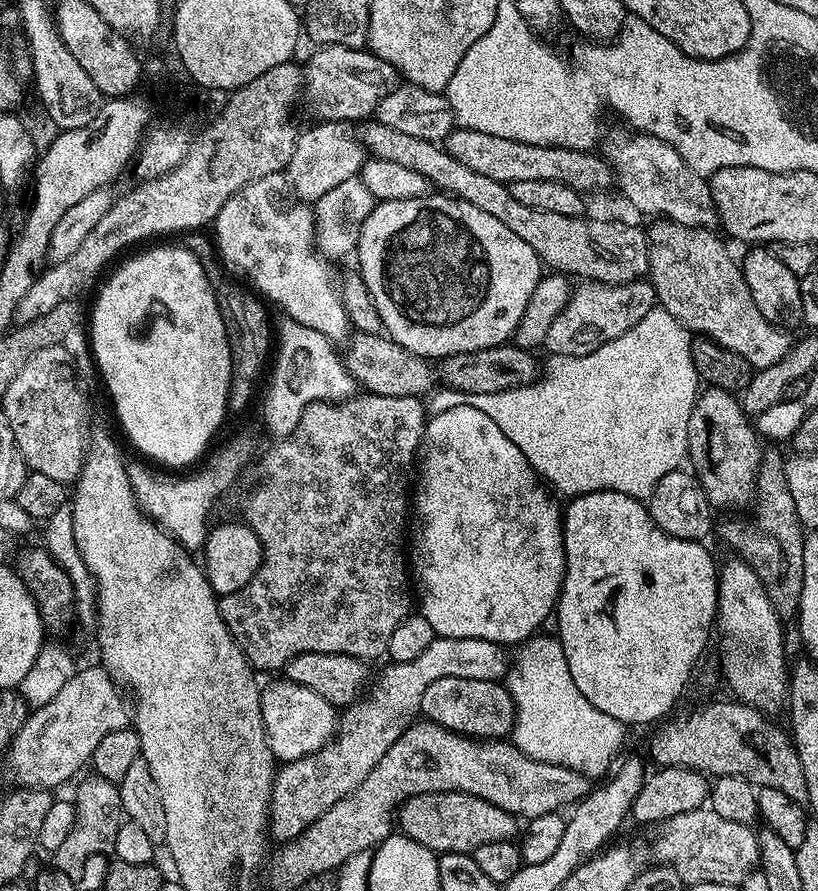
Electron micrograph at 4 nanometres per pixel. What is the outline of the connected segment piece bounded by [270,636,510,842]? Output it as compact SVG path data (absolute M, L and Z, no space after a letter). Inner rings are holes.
M437 636L418 658L410 662L388 662L380 677L371 681L363 698L347 705L339 713L334 739L323 744L318 751L306 758L281 763L272 780L270 805L270 836L273 841L296 840L334 802L346 798L378 766L382 754L398 742L398 738L421 715L422 694L430 682L438 678L478 678L479 680L505 679L510 667L510 656L503 647L482 638L446 638Z

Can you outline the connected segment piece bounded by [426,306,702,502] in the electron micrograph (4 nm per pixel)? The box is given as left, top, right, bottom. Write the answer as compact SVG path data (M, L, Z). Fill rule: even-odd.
M657 306L650 310L650 314L646 314L646 318L642 318L642 322L638 322L638 326L634 326L630 330L626 330L626 334L598 346L598 350L594 350L590 354L585 356L549 355L547 357L549 360L545 364L543 361L542 375L535 384L523 384L517 388L494 394L466 394L451 390L436 390L427 397L426 408L432 414L446 410L450 406L466 406L467 404L474 406L474 410L482 410L482 414L488 415L498 425L498 430L502 430L502 434L506 434L506 438L510 438L510 442L514 442L514 446L518 446L518 450L522 450L522 454L526 454L526 462L530 462L530 466L541 481L547 482L557 493L565 492L565 497L580 496L583 492L621 492L632 496L635 500L644 502L651 496L654 486L658 486L658 482L662 478L666 478L666 474L677 471L683 465L680 463L685 463L688 455L688 423L690 422L690 414L696 405L696 397L702 391L700 375L694 370L692 338L693 333L689 332L682 322L678 322L678 318L674 318L674 314Z

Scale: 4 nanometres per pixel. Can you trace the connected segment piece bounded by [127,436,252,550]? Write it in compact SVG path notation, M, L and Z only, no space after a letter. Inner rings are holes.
M240 436L237 440L230 441L225 448L214 452L211 453L212 461L205 468L197 467L195 469L197 472L193 476L177 475L180 476L177 480L172 477L175 475L164 470L157 470L147 463L127 465L132 493L136 495L136 503L145 513L150 514L151 519L167 526L181 544L192 550L199 549L208 537L210 527L208 515L211 514L212 507L223 498L224 491L235 482L240 468L244 467L251 458L252 440L248 436ZM155 470L160 472L155 472Z

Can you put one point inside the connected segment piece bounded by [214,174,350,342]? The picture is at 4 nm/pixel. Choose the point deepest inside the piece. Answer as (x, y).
(259, 233)

